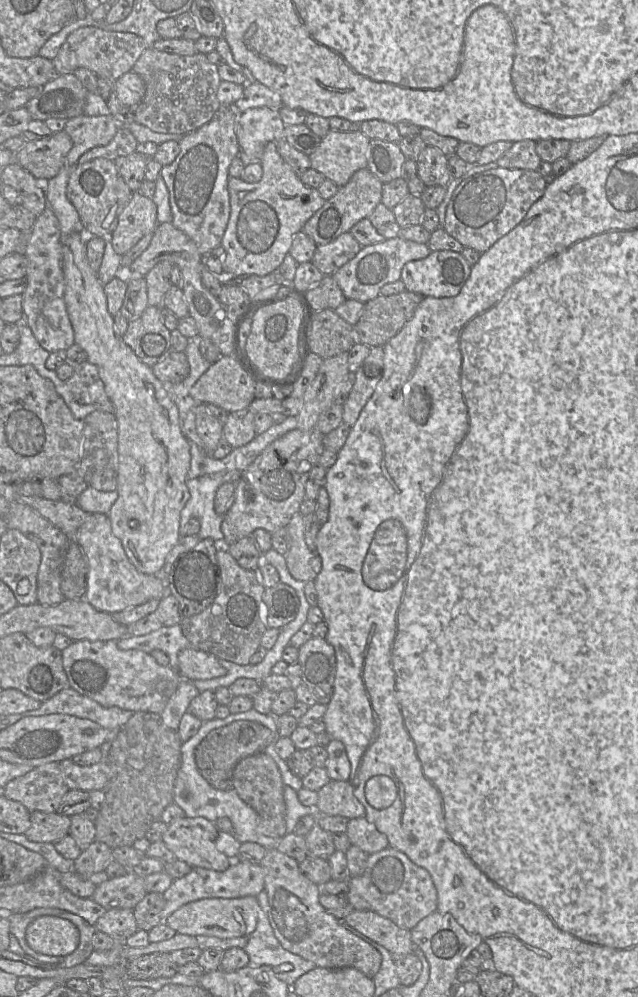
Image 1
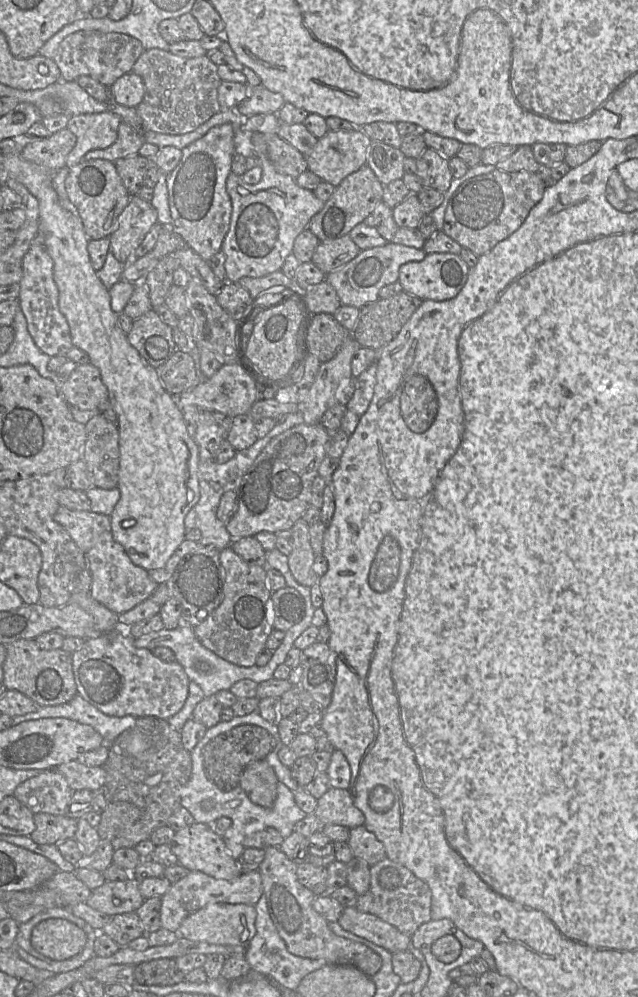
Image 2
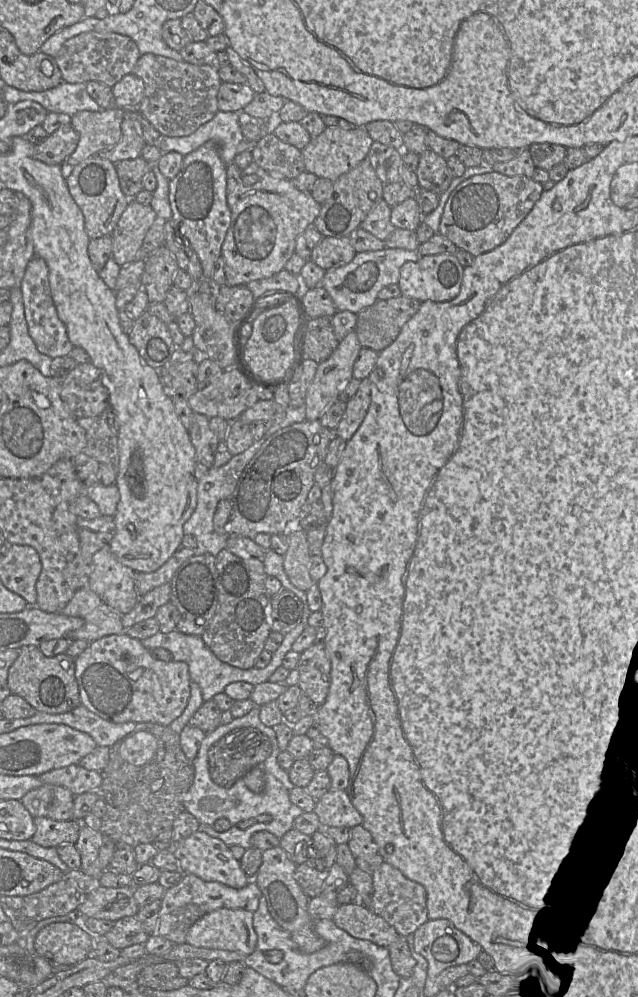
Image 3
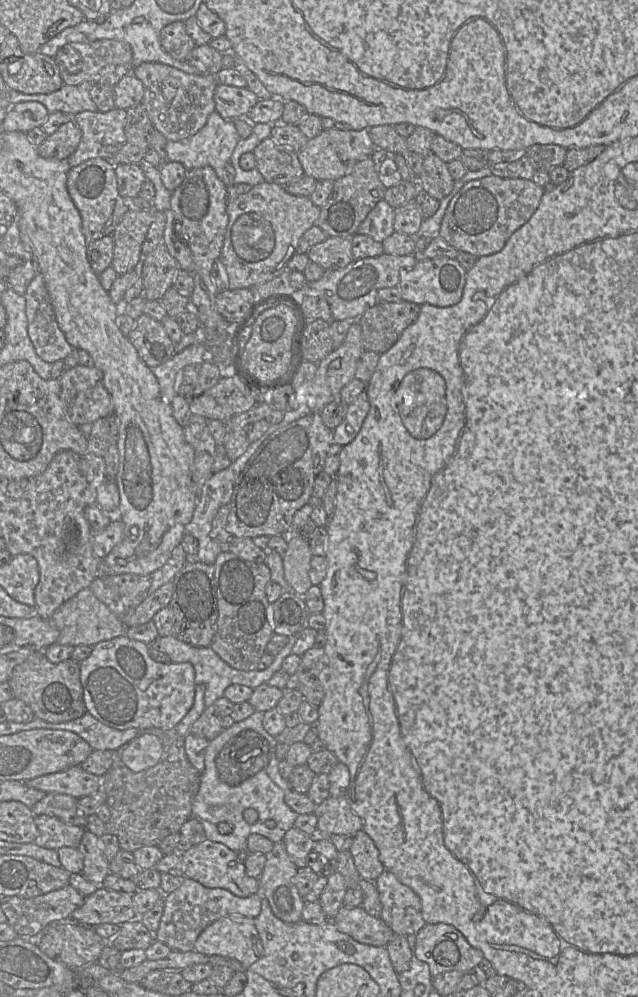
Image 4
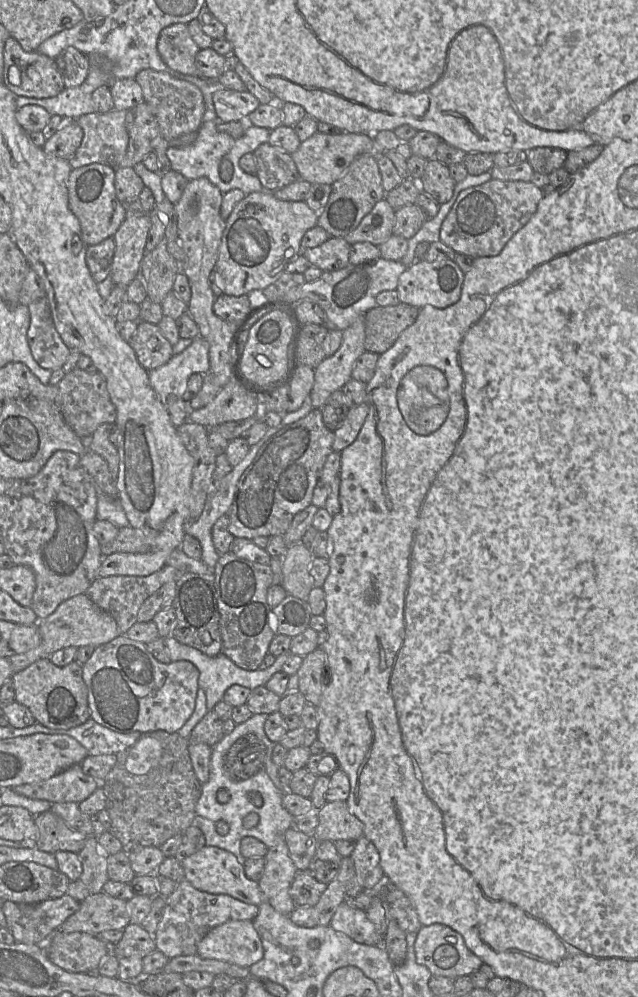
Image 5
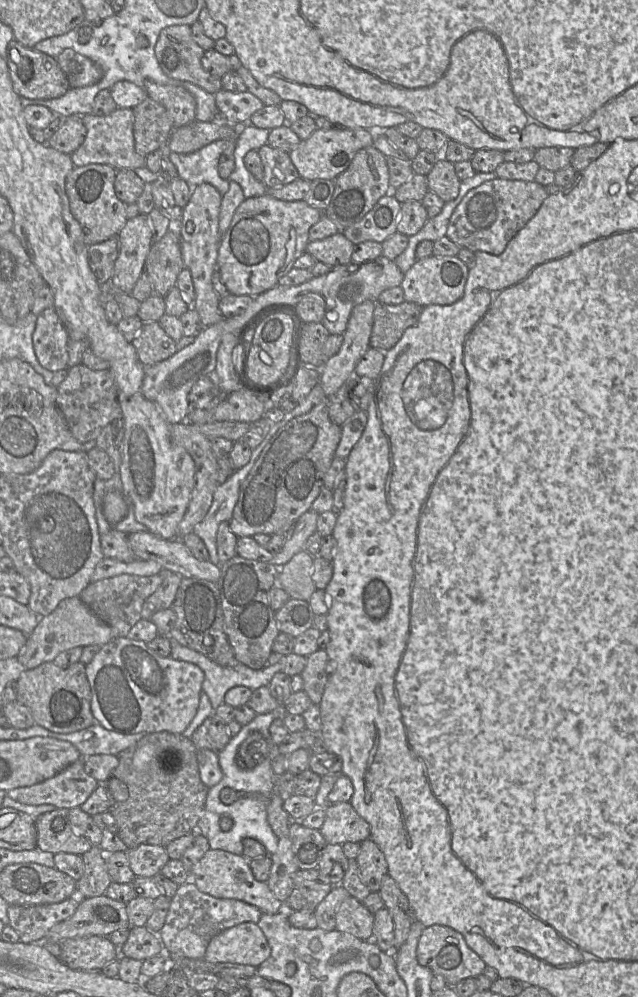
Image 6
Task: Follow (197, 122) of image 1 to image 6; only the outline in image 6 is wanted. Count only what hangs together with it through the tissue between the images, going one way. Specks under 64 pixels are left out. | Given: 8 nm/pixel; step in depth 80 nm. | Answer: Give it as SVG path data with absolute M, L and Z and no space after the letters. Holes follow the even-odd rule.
M145 80L144 90L149 98L165 107L172 118L174 129L196 121L196 100L184 87Z

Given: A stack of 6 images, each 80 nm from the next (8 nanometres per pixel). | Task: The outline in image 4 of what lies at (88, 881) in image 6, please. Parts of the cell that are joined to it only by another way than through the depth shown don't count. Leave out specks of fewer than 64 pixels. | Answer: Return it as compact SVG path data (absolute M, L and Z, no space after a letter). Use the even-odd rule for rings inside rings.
M85 830L77 849L83 857L82 875L87 880L101 885L110 874L110 869L100 844L100 837Z

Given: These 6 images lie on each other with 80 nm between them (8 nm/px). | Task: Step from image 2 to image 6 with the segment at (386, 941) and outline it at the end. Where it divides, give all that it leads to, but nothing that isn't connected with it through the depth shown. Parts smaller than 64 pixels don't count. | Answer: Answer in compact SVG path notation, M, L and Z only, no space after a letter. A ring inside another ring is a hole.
M348 895L336 913L336 929L361 940L373 939L374 916L362 902Z

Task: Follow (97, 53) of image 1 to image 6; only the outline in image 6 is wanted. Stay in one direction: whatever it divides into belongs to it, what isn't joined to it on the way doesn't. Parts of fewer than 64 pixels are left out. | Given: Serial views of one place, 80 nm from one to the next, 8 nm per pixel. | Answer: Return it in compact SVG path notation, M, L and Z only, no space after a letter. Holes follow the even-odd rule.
M71 48L63 50L55 59L65 73L70 88L91 86L103 77L103 70L98 64Z

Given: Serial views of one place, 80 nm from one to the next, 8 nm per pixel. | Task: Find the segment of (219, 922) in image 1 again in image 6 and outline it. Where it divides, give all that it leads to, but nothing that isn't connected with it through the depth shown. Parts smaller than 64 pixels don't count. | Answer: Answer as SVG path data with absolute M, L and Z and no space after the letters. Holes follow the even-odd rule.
M243 922L215 935L206 948L204 959L212 963L258 967L270 954L267 938L257 923Z

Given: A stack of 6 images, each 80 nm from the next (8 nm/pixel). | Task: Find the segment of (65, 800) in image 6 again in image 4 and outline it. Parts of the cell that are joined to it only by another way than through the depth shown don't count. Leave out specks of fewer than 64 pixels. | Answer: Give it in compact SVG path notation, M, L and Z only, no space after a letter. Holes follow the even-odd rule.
M80 766L22 782L46 794L66 794L75 799L93 794L102 788L102 778L84 771Z

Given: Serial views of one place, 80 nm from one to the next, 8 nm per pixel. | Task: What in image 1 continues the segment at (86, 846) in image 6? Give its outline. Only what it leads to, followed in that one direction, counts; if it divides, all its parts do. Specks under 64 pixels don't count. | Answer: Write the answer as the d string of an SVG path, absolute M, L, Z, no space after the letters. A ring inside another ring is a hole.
M32 812L31 826L24 833L25 837L36 843L55 843L70 833L70 817L65 815L59 815L57 813L44 813L44 812Z

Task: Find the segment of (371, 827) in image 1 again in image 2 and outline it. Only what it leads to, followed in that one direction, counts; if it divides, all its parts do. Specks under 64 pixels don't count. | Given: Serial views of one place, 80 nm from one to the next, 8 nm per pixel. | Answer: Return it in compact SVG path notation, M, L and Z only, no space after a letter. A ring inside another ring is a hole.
M365 825L351 828L347 842L354 857L363 859L369 866L387 857L384 844Z

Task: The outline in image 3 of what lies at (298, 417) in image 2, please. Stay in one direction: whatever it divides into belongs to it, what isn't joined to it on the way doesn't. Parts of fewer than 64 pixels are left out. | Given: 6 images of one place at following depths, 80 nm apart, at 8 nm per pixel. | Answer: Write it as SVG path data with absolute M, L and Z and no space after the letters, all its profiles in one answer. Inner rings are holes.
M300 406L297 408L287 408L285 411L284 420L279 425L271 425L265 432L261 439L254 441L253 444L244 452L232 456L232 458L221 467L211 467L205 473L198 475L198 488L197 488L197 505L190 516L190 518L183 525L184 534L193 535L196 538L197 546L195 548L195 554L211 554L217 556L217 554L226 548L228 535L219 534L214 530L213 518L218 505L218 502L222 499L229 499L233 494L238 480L254 454L264 444L264 442L278 430L285 428L293 423L298 423L306 420L305 407Z

